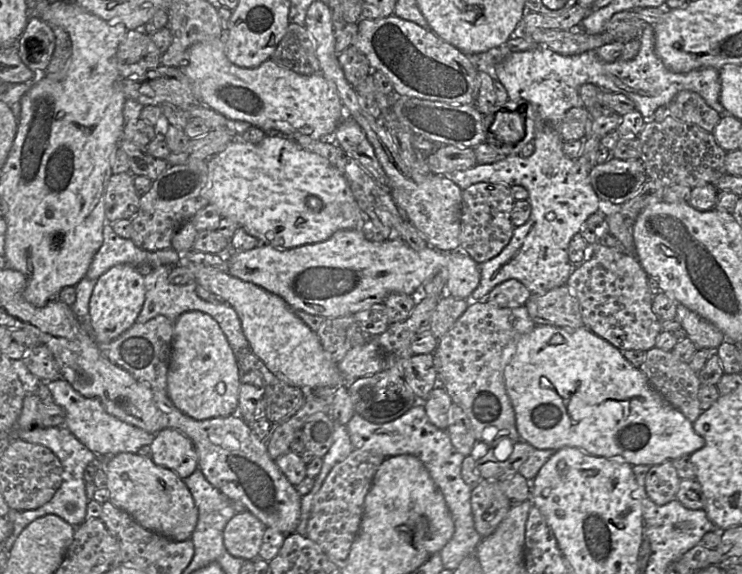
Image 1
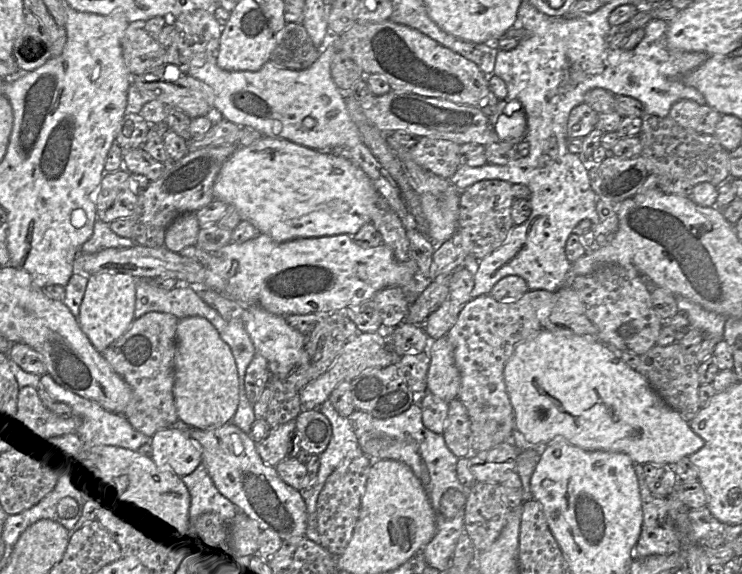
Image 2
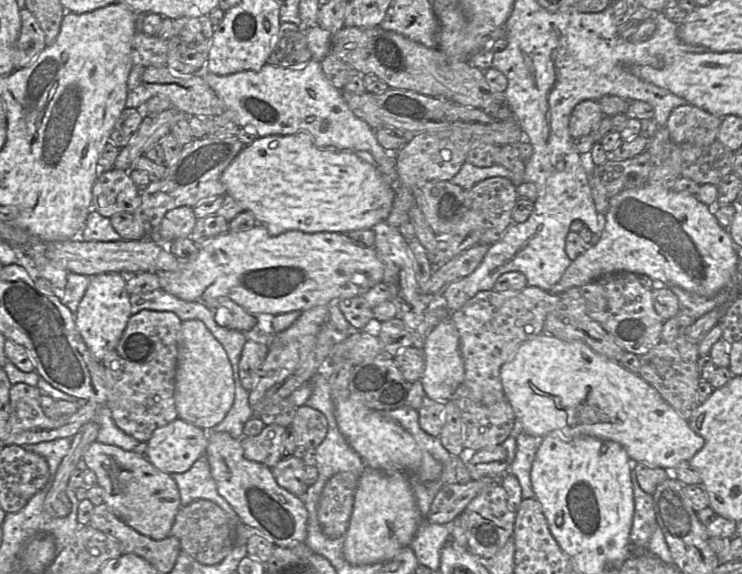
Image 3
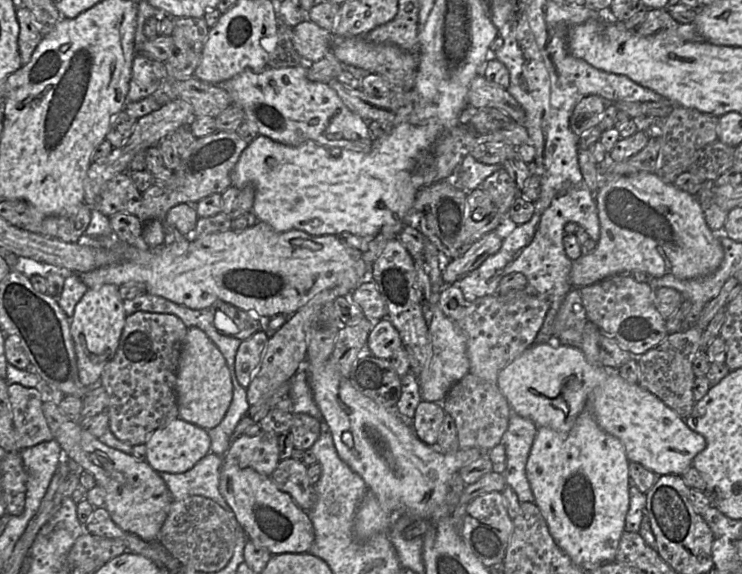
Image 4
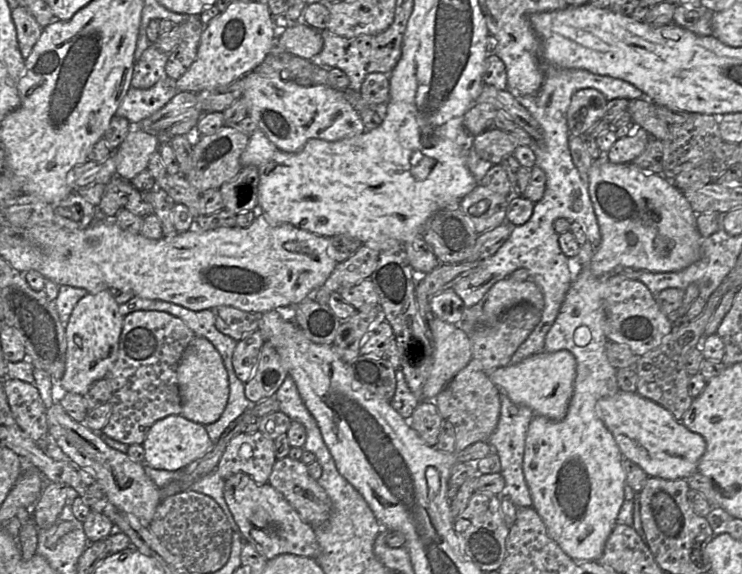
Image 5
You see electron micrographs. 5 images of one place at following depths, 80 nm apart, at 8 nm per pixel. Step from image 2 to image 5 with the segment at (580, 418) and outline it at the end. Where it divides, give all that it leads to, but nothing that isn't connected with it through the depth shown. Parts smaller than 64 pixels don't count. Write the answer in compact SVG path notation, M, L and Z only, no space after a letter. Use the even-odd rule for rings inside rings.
M568 350L541 351L516 364L508 364L487 372L487 376L512 402L530 408L535 414L553 421L565 418L573 395L576 360ZM619 390L613 396L597 400L596 410L605 426L614 436L623 457L640 466L649 477L659 477L667 480L686 480L697 471L698 461L706 449L705 440L700 434L687 429L661 405L640 396L636 392Z

